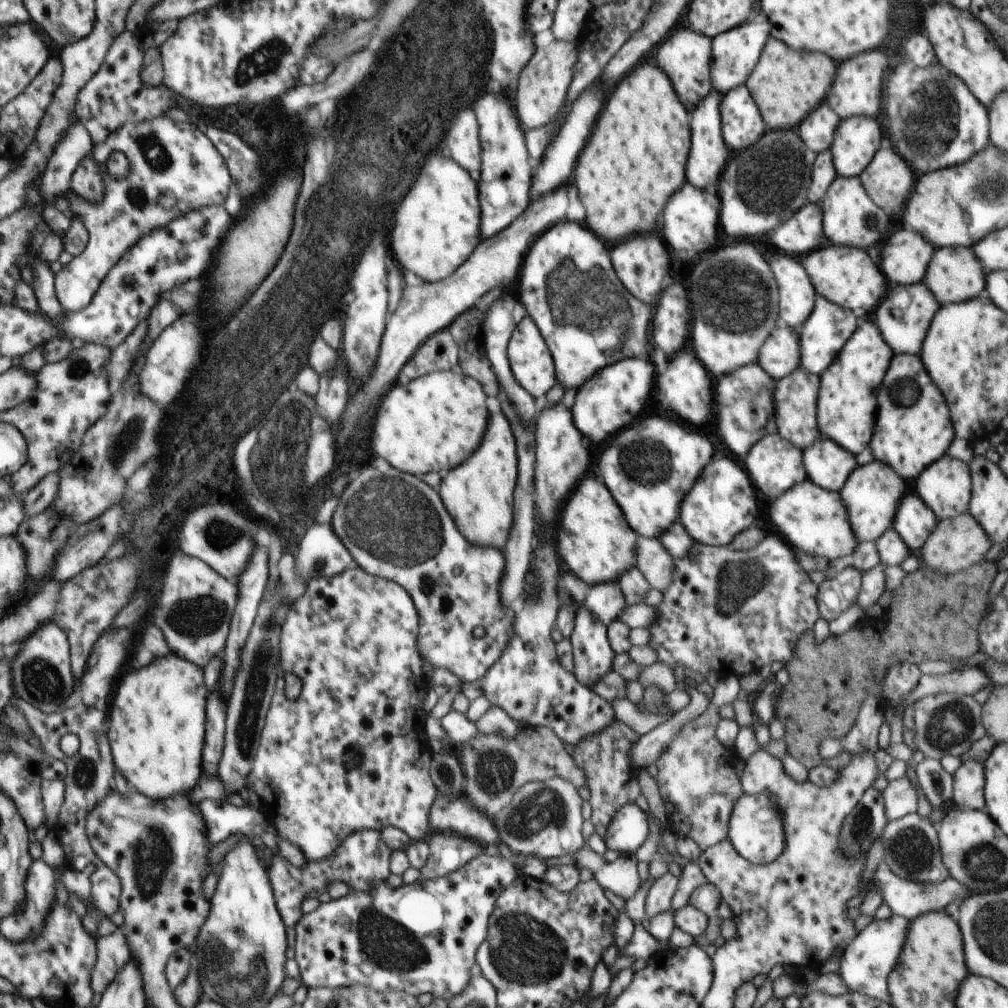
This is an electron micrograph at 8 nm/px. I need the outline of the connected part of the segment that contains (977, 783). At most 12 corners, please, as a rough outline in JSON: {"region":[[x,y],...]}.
{"region":[[967,760],[953,775],[952,800],[985,810],[984,765]]}

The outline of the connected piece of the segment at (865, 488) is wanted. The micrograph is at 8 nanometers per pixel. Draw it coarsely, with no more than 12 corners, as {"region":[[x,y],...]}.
{"region":[[875,459],[840,496],[858,543],[893,526],[907,481]]}

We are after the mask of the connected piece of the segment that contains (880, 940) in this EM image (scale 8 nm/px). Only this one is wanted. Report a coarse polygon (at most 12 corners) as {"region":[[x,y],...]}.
{"region":[[912,919],[874,920],[846,946],[838,976],[890,1003],[888,975]]}

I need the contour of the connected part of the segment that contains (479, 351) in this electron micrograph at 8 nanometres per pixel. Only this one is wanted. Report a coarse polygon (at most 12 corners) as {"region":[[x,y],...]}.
{"region":[[470,308],[447,329],[459,369],[488,397],[499,384],[486,354],[484,314]]}

